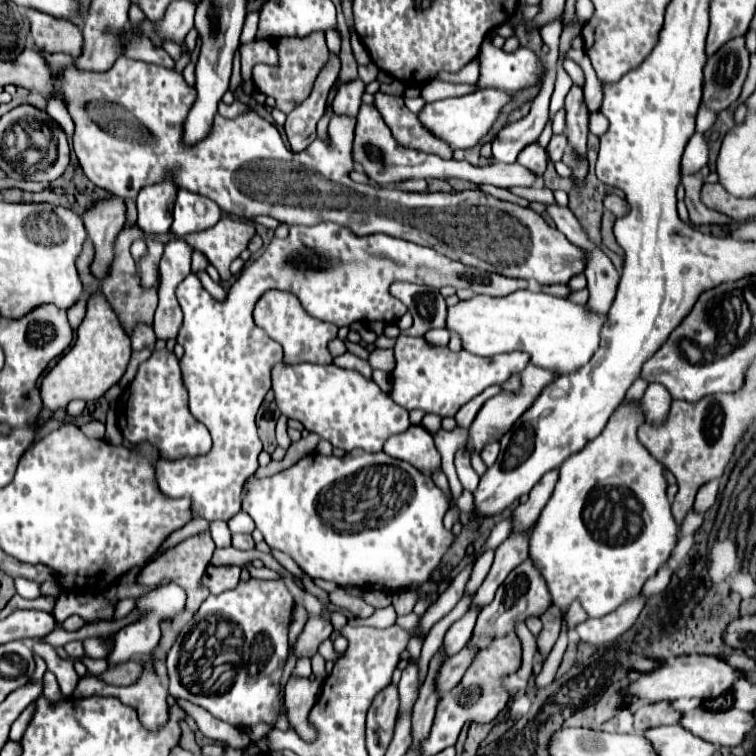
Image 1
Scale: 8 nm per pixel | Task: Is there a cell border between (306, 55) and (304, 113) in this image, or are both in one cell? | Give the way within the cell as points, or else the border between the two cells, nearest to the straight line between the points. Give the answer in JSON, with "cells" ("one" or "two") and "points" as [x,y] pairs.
{"cells":"two","points":[[287,114],[291,113],[297,104],[303,103],[304,99],[310,96],[314,83],[320,71],[325,67],[325,62],[328,62],[330,54]]}

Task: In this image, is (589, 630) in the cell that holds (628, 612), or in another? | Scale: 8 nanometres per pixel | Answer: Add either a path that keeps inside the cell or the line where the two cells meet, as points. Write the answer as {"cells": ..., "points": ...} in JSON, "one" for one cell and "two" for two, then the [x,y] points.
{"cells":"one","points":[[612,630]]}

